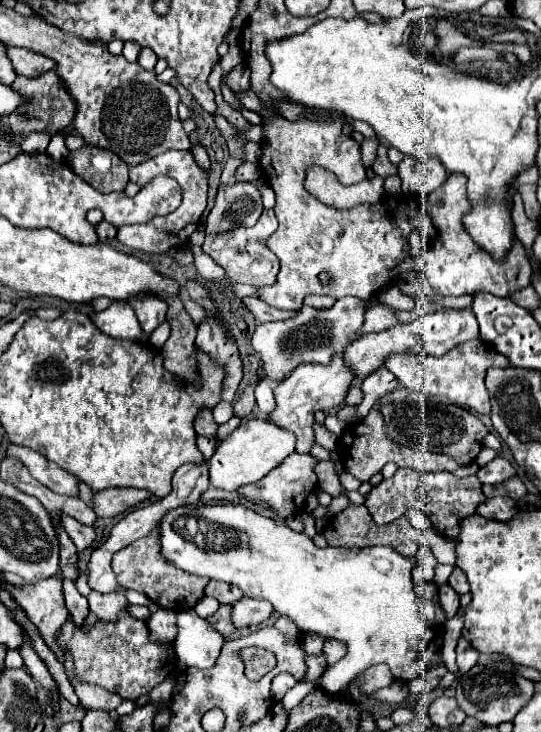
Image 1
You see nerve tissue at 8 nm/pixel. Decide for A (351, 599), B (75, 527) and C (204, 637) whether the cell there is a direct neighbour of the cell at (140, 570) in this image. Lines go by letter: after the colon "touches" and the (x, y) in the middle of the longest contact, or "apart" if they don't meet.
A: touches (175, 564)
B: apart
C: touches (185, 608)

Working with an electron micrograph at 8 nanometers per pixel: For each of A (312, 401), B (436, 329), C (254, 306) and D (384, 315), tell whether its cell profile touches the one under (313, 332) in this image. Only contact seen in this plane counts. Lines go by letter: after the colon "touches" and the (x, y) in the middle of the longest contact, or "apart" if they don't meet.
A: touches (307, 363)
B: touches (350, 342)
C: touches (277, 320)
D: touches (363, 321)

